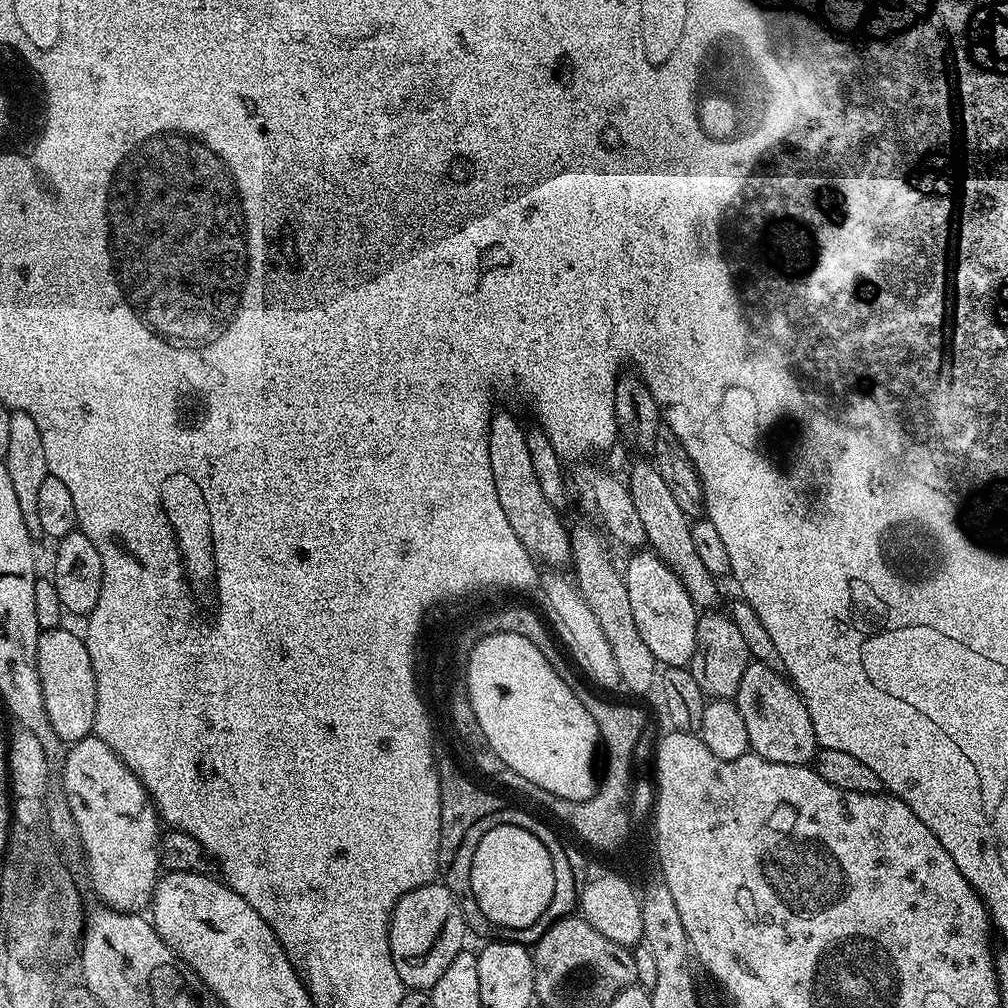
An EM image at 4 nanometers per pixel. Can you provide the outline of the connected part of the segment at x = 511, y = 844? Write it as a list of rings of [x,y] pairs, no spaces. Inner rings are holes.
[[[516,825],[494,826],[474,853],[470,883],[478,906],[492,926],[510,930],[529,927],[542,916],[553,897],[550,854],[530,830]]]

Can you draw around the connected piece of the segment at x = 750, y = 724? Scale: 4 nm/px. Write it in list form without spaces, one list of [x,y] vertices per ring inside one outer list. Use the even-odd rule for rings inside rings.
[[[750,662],[746,666],[746,674],[742,674],[742,682],[738,682],[738,690],[734,697],[736,708],[742,714],[742,722],[746,722],[749,749],[755,755],[779,764],[811,765],[818,751],[814,726],[810,722],[810,710],[806,710],[806,702],[799,692],[792,687],[792,681],[777,669],[759,662]]]

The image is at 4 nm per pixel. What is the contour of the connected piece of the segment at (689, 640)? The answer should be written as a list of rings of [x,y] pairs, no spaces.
[[[636,550],[631,555],[632,557],[628,560],[628,569],[625,567],[622,575],[626,582],[626,594],[630,594],[630,611],[634,613],[634,622],[646,641],[646,647],[661,665],[670,668],[691,665],[696,641],[696,617],[698,615],[696,603],[686,594],[686,586],[682,586],[678,574],[674,574],[674,570],[670,570],[667,562],[660,559],[655,552]]]

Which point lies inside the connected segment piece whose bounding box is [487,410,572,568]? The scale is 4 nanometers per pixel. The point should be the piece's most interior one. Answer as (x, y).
(537, 525)

